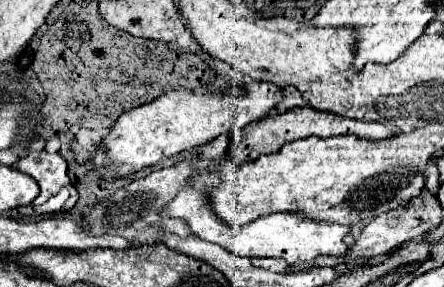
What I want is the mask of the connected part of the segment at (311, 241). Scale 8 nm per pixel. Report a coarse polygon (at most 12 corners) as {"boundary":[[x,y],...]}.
{"boundary":[[194,183],[162,211],[196,237],[240,257],[282,257],[288,265],[342,257],[348,225],[266,215],[236,231],[218,223]]}

